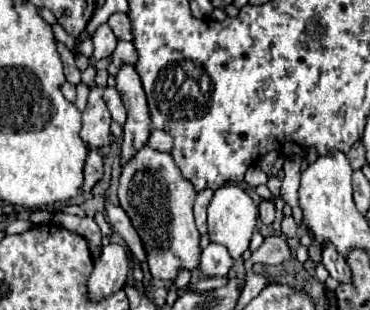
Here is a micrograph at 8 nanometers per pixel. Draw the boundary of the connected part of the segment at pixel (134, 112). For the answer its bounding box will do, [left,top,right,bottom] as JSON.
[115,64,151,164]

